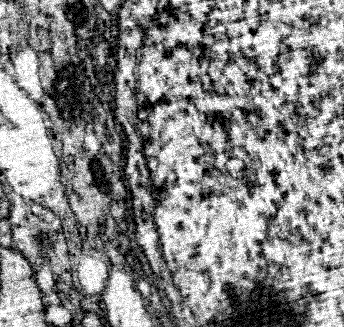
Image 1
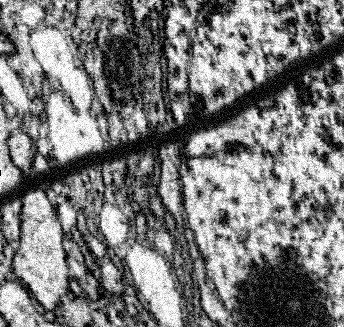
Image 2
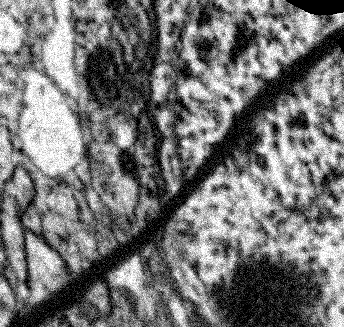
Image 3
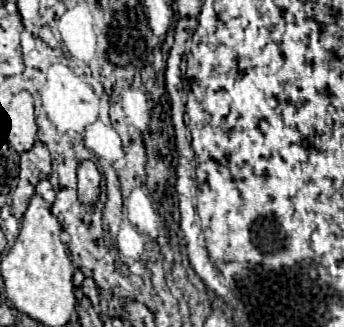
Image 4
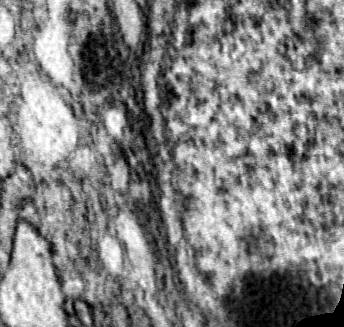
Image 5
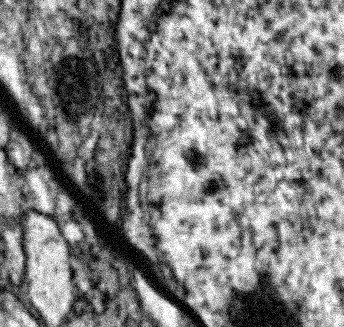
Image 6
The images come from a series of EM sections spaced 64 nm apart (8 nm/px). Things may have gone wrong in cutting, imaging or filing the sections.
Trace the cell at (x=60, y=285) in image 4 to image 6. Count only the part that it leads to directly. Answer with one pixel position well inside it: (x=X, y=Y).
(x=50, y=288)

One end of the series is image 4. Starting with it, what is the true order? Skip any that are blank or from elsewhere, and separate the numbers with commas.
4, 5, 3, 1, 2, 6

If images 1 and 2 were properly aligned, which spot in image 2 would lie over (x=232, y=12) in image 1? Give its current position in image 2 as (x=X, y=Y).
(x=296, y=11)

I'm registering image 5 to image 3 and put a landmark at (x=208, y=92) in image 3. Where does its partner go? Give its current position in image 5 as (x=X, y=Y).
(x=193, y=74)

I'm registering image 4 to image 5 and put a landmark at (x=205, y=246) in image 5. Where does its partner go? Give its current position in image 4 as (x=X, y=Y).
(x=216, y=233)

